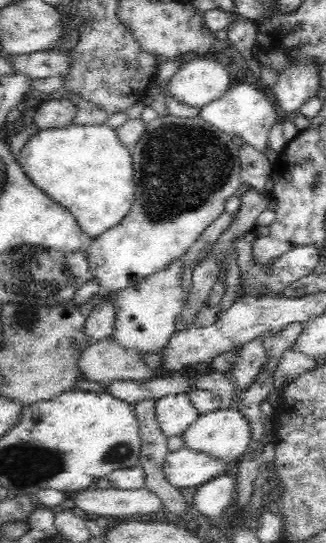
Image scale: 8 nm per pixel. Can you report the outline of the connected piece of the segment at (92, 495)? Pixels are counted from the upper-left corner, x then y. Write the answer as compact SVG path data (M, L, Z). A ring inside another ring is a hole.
M146 487L134 490L90 488L79 491L72 499L74 511L90 517L119 519L149 516L163 508L160 497Z

